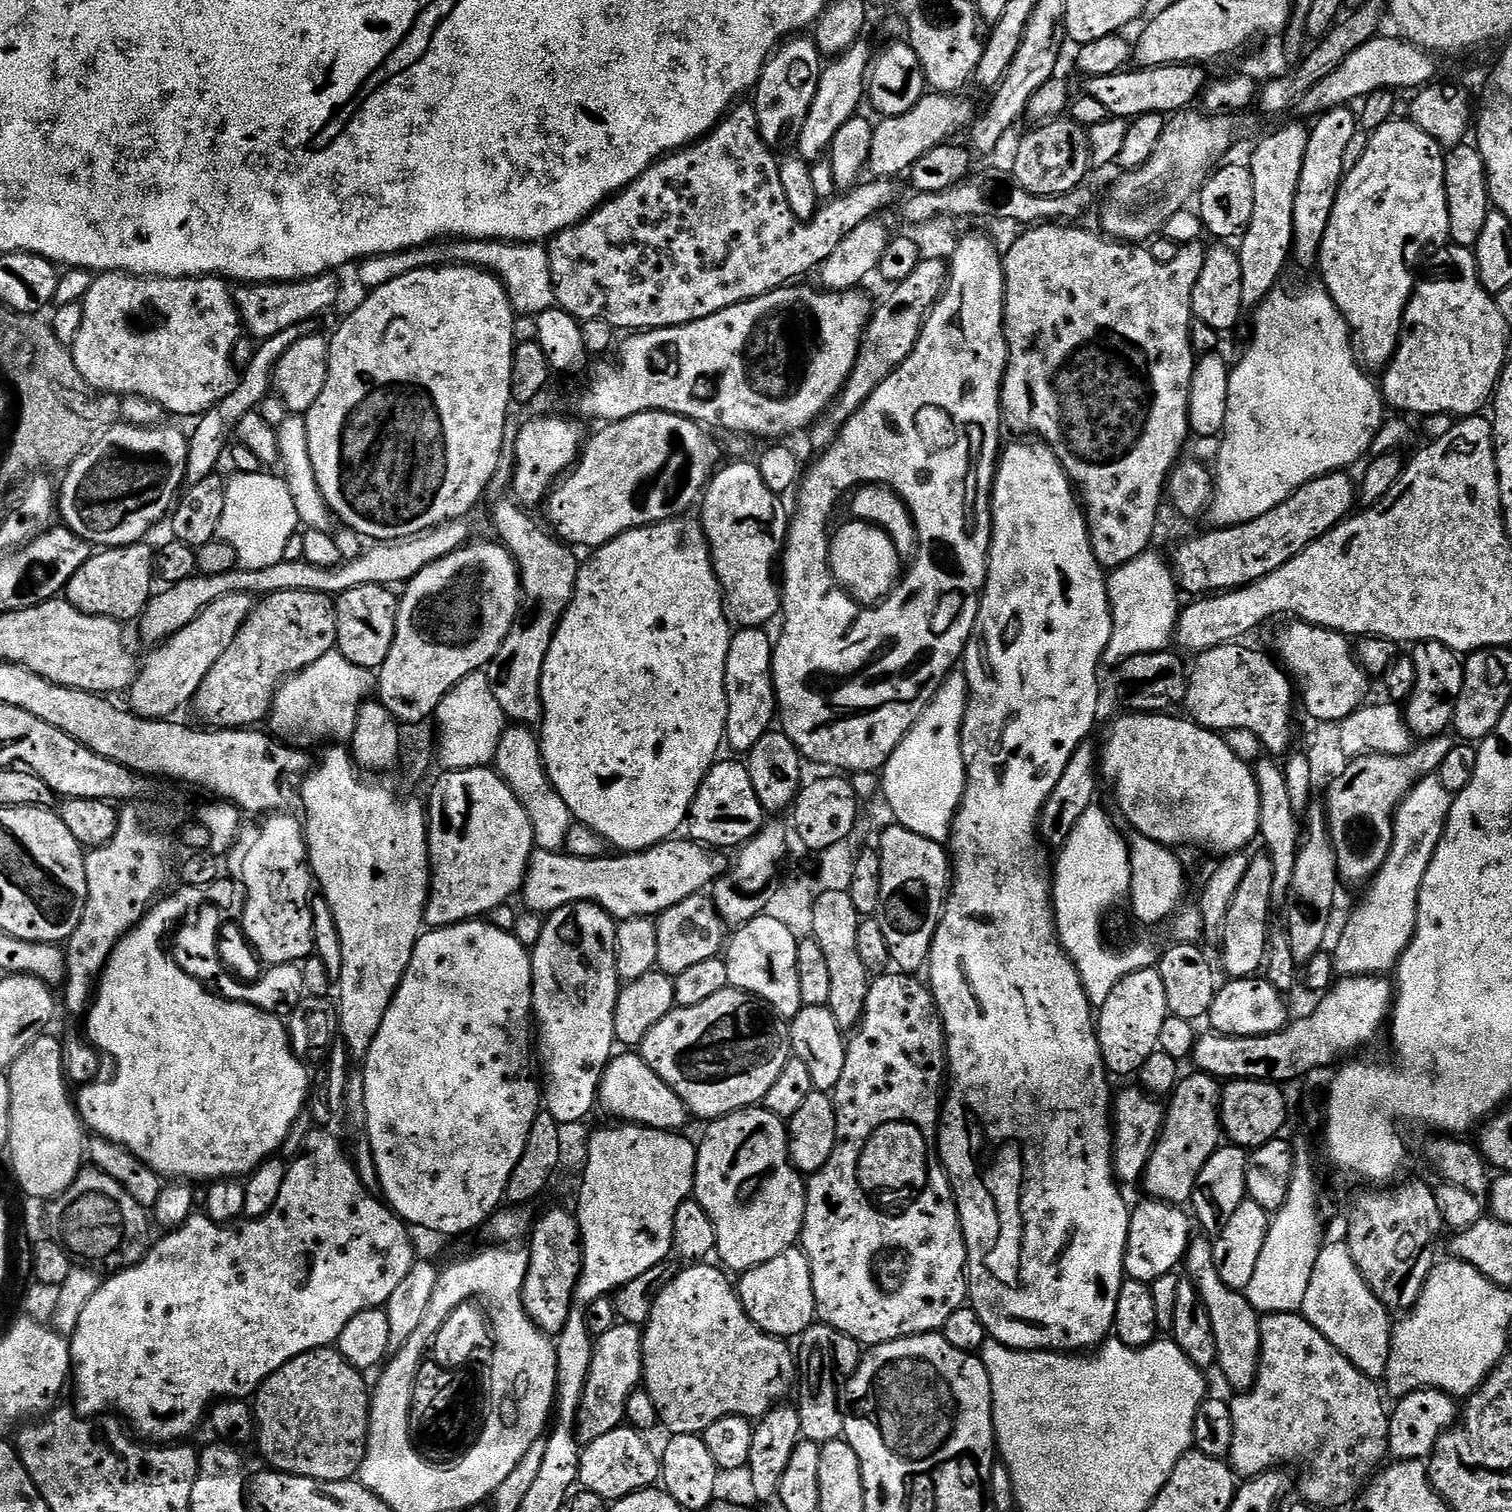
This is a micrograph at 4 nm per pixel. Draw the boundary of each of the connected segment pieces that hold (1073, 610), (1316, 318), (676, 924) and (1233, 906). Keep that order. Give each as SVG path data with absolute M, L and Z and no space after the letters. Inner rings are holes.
M1028 438L1017 440L1020 440L1017 444L1009 448L1007 445L1001 451L992 481L988 577L984 579L984 591L980 594L976 625L962 657L962 671L968 680L968 709L964 715L962 740L968 783L951 829L950 856L954 861L954 883L944 906L944 917L940 919L934 934L932 952L928 955L926 965L926 980L944 1023L946 1072L950 1077L942 1100L938 1155L952 1183L952 1194L968 1247L970 1307L983 1322L987 1335L1007 1348L1015 1348L1017 1352L1080 1354L1101 1347L1113 1331L1119 1291L1126 1281L1124 1251L1128 1245L1130 1204L1124 1201L1120 1193L1121 1185L1113 1171L1114 1120L1110 1109L1114 1104L1114 1092L1108 1089L1110 1076L1100 1053L1094 1009L1088 1001L1078 970L1060 944L1056 931L1050 858L1048 862L1048 856L1043 852L1045 849L1038 835L1038 825L1046 798L1050 798L1054 786L1058 786L1058 778L1062 778L1076 747L1091 737L1088 735L1096 724L1096 711L1100 708L1100 680L1096 677L1096 667L1101 667L1104 651L1110 642L1112 611L1108 601L1106 572L1096 561L1088 533L1088 518L1084 515L1072 480L1058 462L1054 450L1047 444L1033 442Z
M1316 282L1316 284L1296 284L1293 288L1282 288L1282 286L1276 286L1269 293L1267 297L1259 304L1259 307L1255 309L1254 315L1256 317L1252 320L1252 341L1248 344L1248 349L1244 352L1244 357L1241 358L1240 361L1235 362L1234 367L1231 369L1229 374L1229 400L1228 400L1228 409L1226 410L1226 418L1225 424L1222 433L1222 439L1219 441L1220 444L1220 453L1216 456L1216 468L1214 464L1214 487L1212 489L1212 502L1208 506L1208 510L1206 513L1207 519L1212 519L1210 522L1212 528L1233 528L1234 526L1238 526L1239 524L1245 524L1246 522L1250 522L1254 518L1262 518L1262 514L1266 514L1270 510L1274 510L1274 506L1278 506L1282 502L1286 502L1286 498L1290 498L1292 495L1299 490L1302 486L1306 486L1306 482L1310 482L1314 478L1322 478L1326 474L1330 474L1331 472L1342 472L1348 469L1351 469L1351 464L1355 462L1355 460L1360 460L1364 455L1375 445L1376 436L1379 434L1380 429L1383 427L1386 421L1386 404L1382 399L1381 389L1378 387L1377 381L1376 384L1371 380L1369 373L1365 371L1362 367L1359 359L1358 353L1354 347L1354 341L1352 338L1352 333L1349 329L1347 322L1344 321L1344 316L1338 310L1338 306L1335 302L1330 298L1330 294L1328 293L1327 288L1324 287L1323 283Z
M697 894L686 898L686 902L678 902L678 906L670 906L670 910L660 913L656 920L656 929L658 930L658 958L656 959L656 968L665 972L666 975L673 978L680 978L685 974L691 973L694 966L699 964L708 964L716 955L721 955L722 949L726 944L726 925L724 920L718 914L716 903L711 895Z
M1268 854L1252 856L1248 865L1246 878L1242 878L1241 885L1233 894L1228 907L1228 913L1222 925L1224 936L1224 968L1234 980L1247 980L1255 977L1265 967L1269 954L1270 931L1268 919L1274 913L1271 900L1274 885L1274 866ZM1258 971L1259 972L1256 972Z

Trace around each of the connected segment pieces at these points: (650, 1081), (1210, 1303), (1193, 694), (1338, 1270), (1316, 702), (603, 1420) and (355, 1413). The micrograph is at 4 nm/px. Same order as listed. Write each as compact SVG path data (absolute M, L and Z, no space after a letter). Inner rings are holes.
M624 1050L613 1055L604 1069L604 1077L600 1079L598 1093L599 1111L613 1116L613 1121L629 1124L643 1124L646 1128L663 1128L665 1130L683 1129L683 1124L690 1120L688 1107L678 1098L674 1089L654 1070L650 1070L644 1057L632 1050ZM633 1052L633 1053L632 1053Z
M1197 1235L1189 1243L1187 1268L1187 1275L1196 1285L1200 1300L1210 1314L1210 1326L1214 1326L1214 1342L1218 1346L1218 1372L1224 1375L1224 1380L1233 1388L1233 1393L1243 1394L1254 1386L1260 1369L1260 1316L1248 1304L1243 1291L1226 1286L1226 1282L1222 1282L1216 1269L1214 1244L1207 1235Z
M1233 642L1199 653L1188 674L1188 696L1183 707L1188 708L1187 715L1201 728L1217 734L1249 732L1264 743L1268 751L1265 753L1287 753L1292 744L1293 681L1275 659L1246 645Z
M1347 1241L1323 1245L1300 1312L1354 1368L1372 1379L1383 1379L1389 1358L1392 1328L1386 1324L1390 1316L1357 1270Z
M1292 622L1280 636L1280 656L1283 667L1290 673L1298 696L1304 699L1316 722L1341 722L1354 714L1367 701L1370 677L1356 659L1354 644L1343 632L1318 628L1315 624Z
M613 1323L606 1334L595 1337L592 1345L590 1374L586 1378L584 1393L580 1398L580 1409L576 1411L576 1435L581 1445L610 1434L610 1430L625 1423L624 1411L635 1388L641 1387L644 1379L644 1355L640 1345L642 1332L635 1324Z
M335 1347L315 1348L313 1352L304 1352L298 1358L286 1362L272 1376L265 1378L263 1384L254 1393L254 1428L260 1432L260 1452L269 1460L271 1467L277 1472L286 1472L289 1476L305 1476L311 1480L325 1480L326 1482L338 1482L339 1480L351 1480L360 1471L360 1464L364 1460L365 1444L368 1434L368 1406L370 1403L370 1384L364 1381L365 1373L354 1365L344 1361L343 1354Z

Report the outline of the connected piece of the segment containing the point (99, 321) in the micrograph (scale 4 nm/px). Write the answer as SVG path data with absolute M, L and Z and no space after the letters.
M106 272L95 277L96 280L88 288L88 293L82 298L84 313L82 314L81 328L77 332L77 338L71 344L72 357L78 366L78 374L82 374L84 381L105 394L115 394L121 398L141 396L147 400L158 402L158 406L164 408L165 413L176 416L192 416L199 418L205 412L211 410L223 397L229 396L234 387L234 375L232 376L232 351L236 343L242 337L242 325L240 313L236 311L234 292L221 277L218 276L190 276L187 280L175 280L174 278L162 278L161 276L130 276L127 272Z

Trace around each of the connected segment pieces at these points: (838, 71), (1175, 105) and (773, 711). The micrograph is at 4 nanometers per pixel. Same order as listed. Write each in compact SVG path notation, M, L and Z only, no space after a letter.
M864 40L857 41L842 55L835 57L820 73L816 94L810 106L804 126L797 138L796 150L807 162L821 159L828 151L833 138L848 122L857 115L859 104L864 100L868 73L872 64L872 52Z
M1168 64L1152 68L1130 68L1112 75L1089 77L1085 95L1098 99L1115 119L1133 120L1146 113L1175 114L1196 101L1205 87L1204 74L1190 64Z
M740 628L730 642L730 654L726 658L726 698L728 699L728 730L726 733L727 747L736 752L748 754L773 727L772 719L777 719L778 705L776 702L776 686L772 682L772 654L774 651L773 637L767 636L764 628Z

